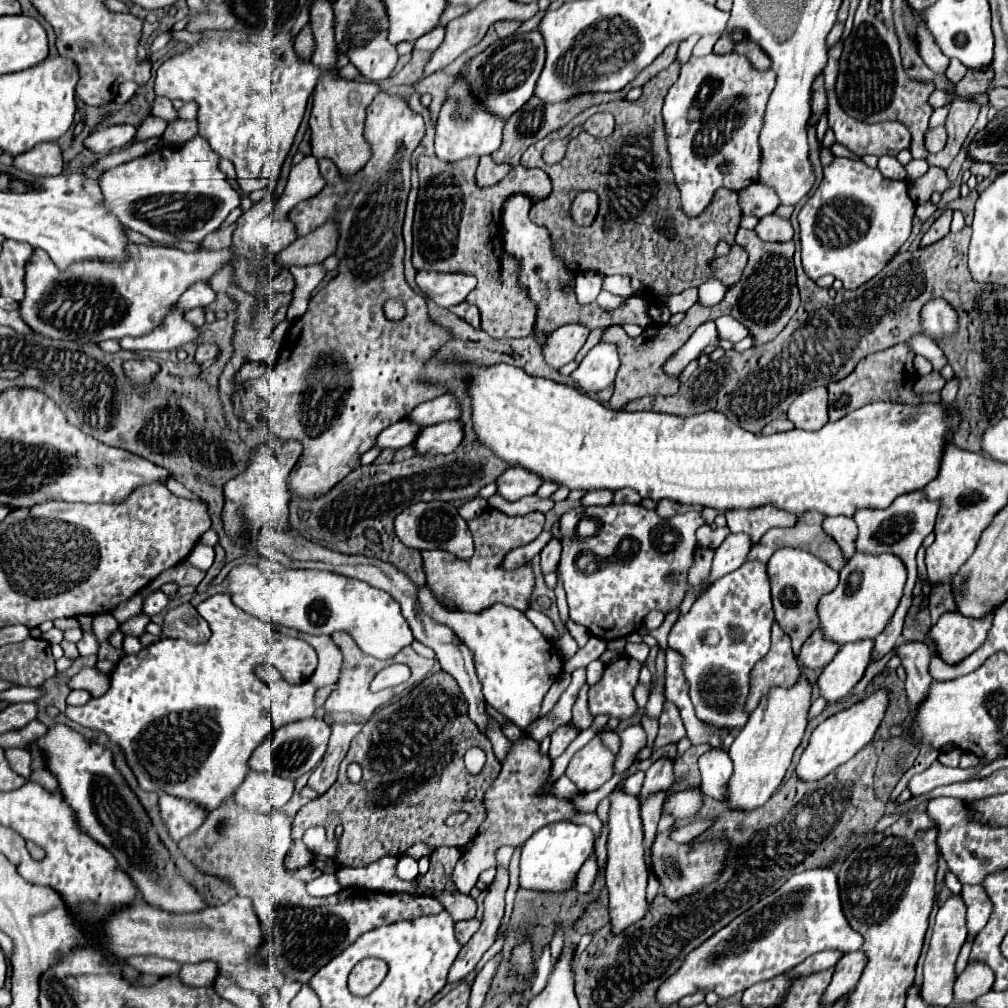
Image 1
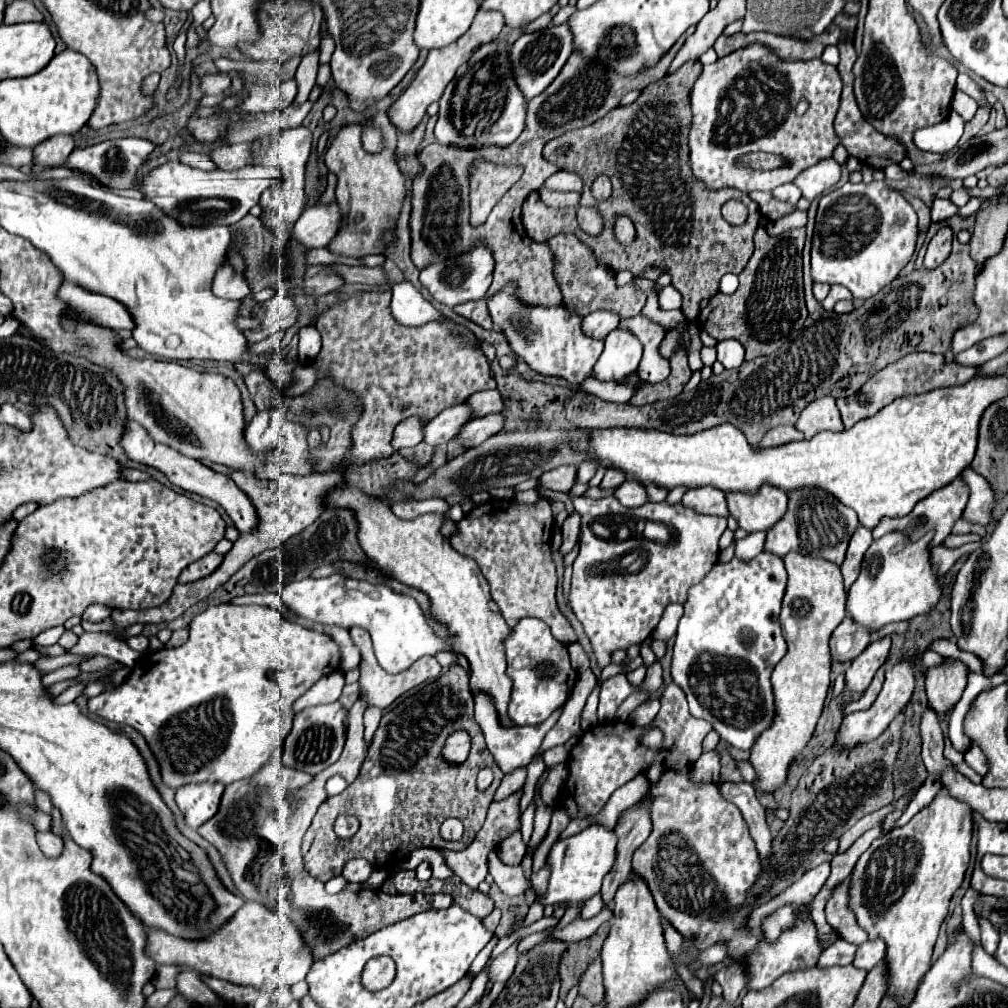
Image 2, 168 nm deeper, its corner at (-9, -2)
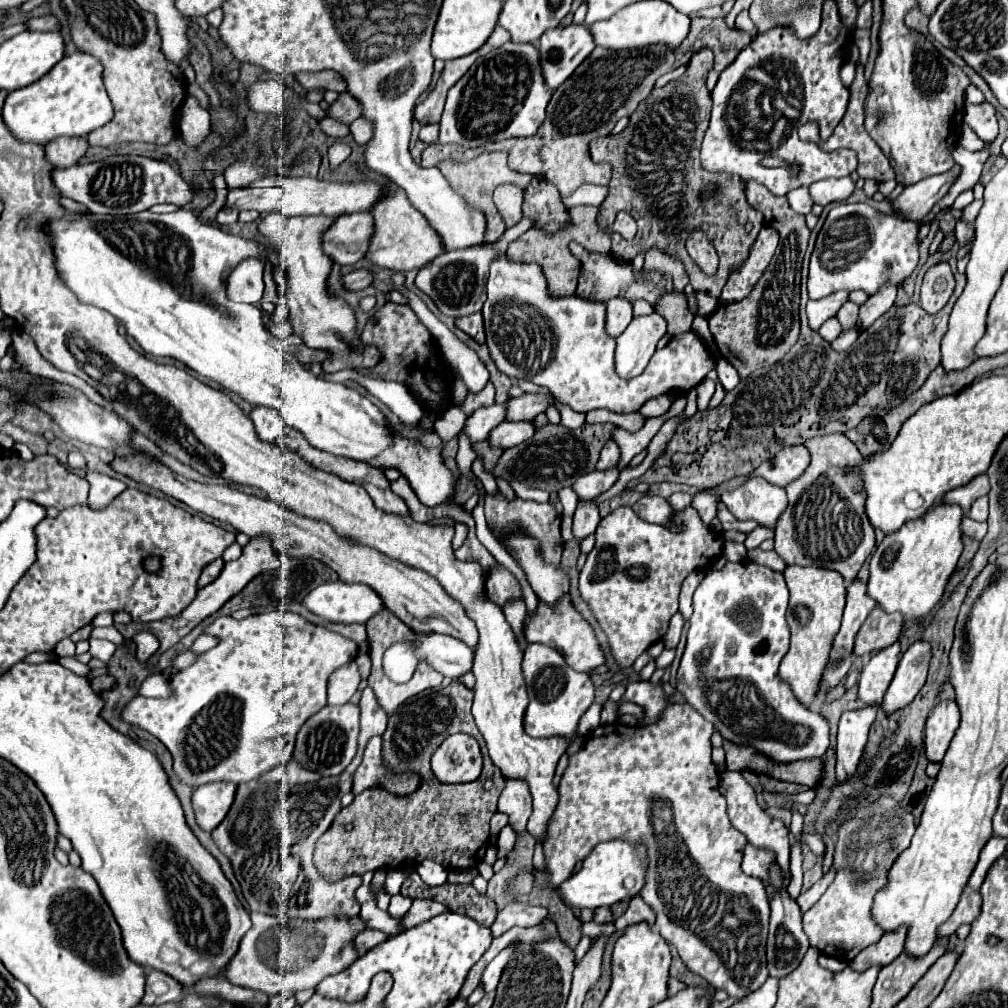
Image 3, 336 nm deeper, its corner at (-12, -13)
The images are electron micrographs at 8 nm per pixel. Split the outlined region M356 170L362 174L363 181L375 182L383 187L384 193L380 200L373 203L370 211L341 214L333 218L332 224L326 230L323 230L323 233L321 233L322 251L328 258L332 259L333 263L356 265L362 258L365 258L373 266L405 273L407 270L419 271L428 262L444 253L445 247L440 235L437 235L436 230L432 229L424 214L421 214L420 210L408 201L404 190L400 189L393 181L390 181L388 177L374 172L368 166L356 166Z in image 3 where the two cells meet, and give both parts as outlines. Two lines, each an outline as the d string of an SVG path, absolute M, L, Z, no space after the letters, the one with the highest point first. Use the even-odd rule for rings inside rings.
M356 166L356 170L362 174L363 181L375 182L384 189L382 198L373 203L369 211L373 218L373 234L369 238L365 259L371 265L403 273L407 270L419 271L428 262L444 253L445 247L440 235L432 229L424 214L408 201L404 190L368 166Z
M369 211L341 214L321 233L322 251L333 263L356 265L365 258L372 234Z

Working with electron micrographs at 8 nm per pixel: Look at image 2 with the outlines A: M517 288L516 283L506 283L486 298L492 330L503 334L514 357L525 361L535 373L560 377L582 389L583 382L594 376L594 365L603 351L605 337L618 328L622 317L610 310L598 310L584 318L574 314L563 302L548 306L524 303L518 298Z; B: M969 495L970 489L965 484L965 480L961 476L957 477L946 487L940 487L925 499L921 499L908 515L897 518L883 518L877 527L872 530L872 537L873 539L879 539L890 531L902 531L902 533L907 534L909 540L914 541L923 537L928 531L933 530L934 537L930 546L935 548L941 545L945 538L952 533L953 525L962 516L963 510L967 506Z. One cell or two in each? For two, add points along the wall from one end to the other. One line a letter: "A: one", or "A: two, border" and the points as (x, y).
A: two, border (584, 318), (581, 321), (582, 330), (593, 338), (601, 338), (603, 340)
B: one

